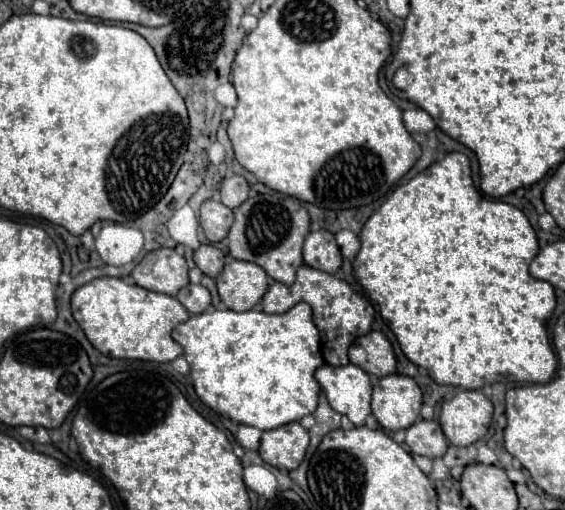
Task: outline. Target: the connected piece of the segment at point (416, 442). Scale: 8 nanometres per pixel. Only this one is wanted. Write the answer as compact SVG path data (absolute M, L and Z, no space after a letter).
M419 419L407 429L405 443L413 449L415 455L425 455L429 459L443 457L447 451L447 439L441 431L439 421Z

